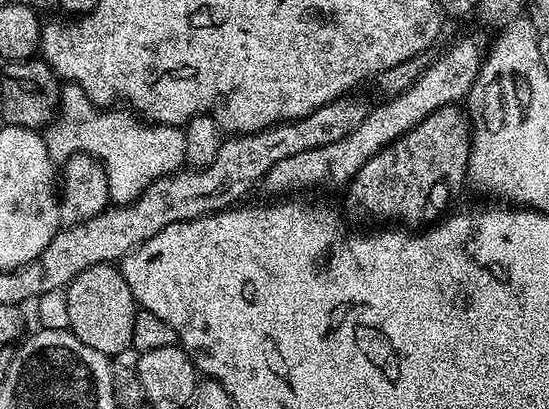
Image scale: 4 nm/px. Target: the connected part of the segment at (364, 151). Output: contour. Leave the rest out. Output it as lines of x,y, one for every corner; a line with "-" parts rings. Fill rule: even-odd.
464,38
460,46
452,46
441,58
429,61
424,71
414,80
410,88
400,94
393,94
387,99
385,106
369,109
367,116
354,132
350,132
342,140
334,140
334,144
326,144
322,148
310,148
310,152
298,152
298,156
286,156
286,160
278,160
274,168
268,170
264,177
263,189
268,189
272,196
288,196
291,190
304,190
307,186
316,186
328,177
334,181
347,184
384,146
389,146
406,132
413,130
426,116
438,112
438,108
451,106
467,99
468,92
480,71
482,50
479,50
470,39

